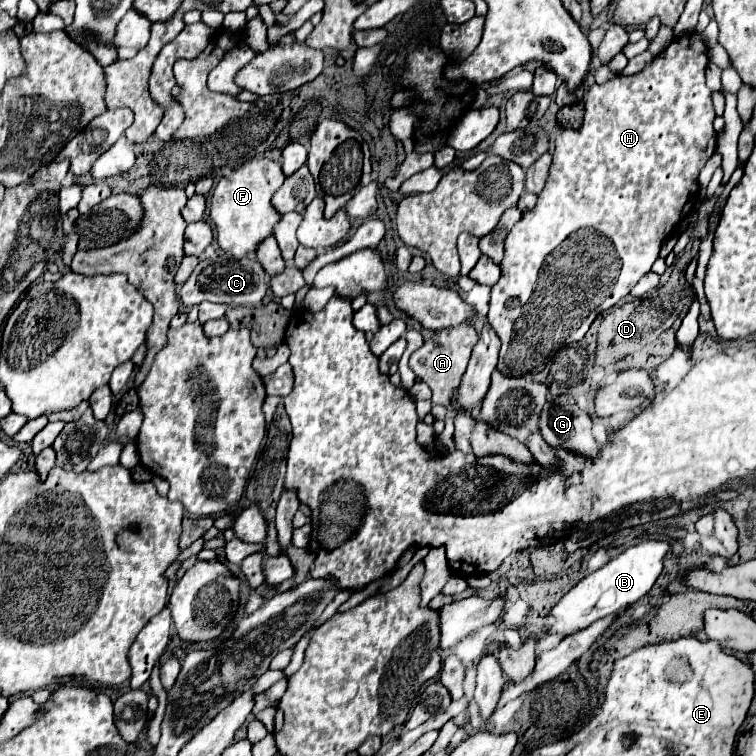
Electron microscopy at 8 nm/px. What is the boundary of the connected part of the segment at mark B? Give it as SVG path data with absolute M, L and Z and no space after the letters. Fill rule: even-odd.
M645 538L639 544L627 548L617 558L607 562L603 568L587 574L575 588L571 588L561 602L551 610L551 616L555 616L555 624L551 624L547 630L553 634L573 634L577 630L587 628L595 620L615 614L629 604L635 604L639 598L643 598L663 572L665 558L671 556L671 542L661 538Z

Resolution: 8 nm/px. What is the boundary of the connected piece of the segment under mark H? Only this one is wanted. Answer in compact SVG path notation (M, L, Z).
M693 32L693 34L685 34L681 38L675 38L641 72L637 72L633 76L615 78L615 80L605 82L605 84L593 84L589 88L589 92L585 96L583 126L579 130L565 128L561 132L561 136L555 140L553 164L551 164L551 170L549 170L547 184L545 184L543 192L539 194L537 206L535 206L535 210L523 214L523 218L513 226L513 230L509 232L509 236L505 240L505 256L503 256L503 262L501 262L501 278L491 288L491 302L489 302L489 314L487 314L487 322L491 324L491 328L497 332L497 336L503 342L501 352L499 352L499 366L497 366L497 370L501 374L523 376L523 374L529 374L529 372L541 372L557 350L579 342L587 334L591 322L601 312L613 308L623 296L627 296L631 292L631 288L647 272L651 272L651 266L657 260L661 244L665 242L665 238L675 230L675 226L681 220L685 220L685 216L691 212L691 208L695 208L697 196L699 196L699 184L697 184L699 172L717 148L717 134L713 130L715 110L713 110L713 102L711 102L711 90L705 86L705 66L707 64L709 64L707 46Z

